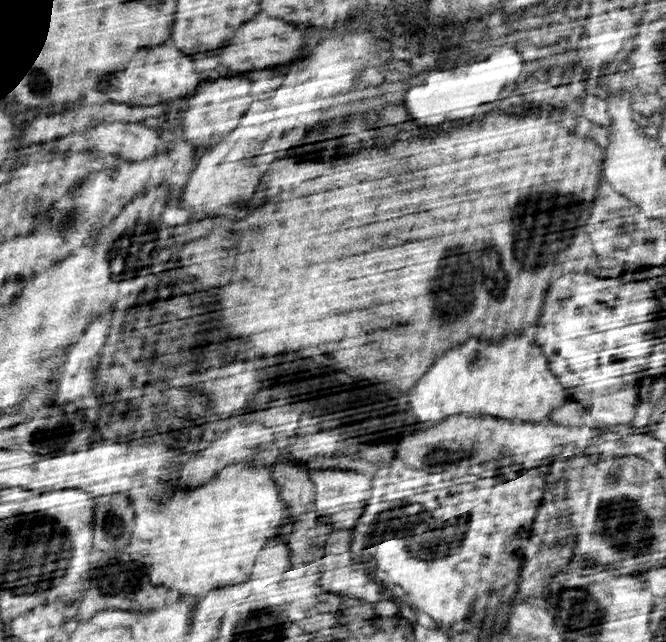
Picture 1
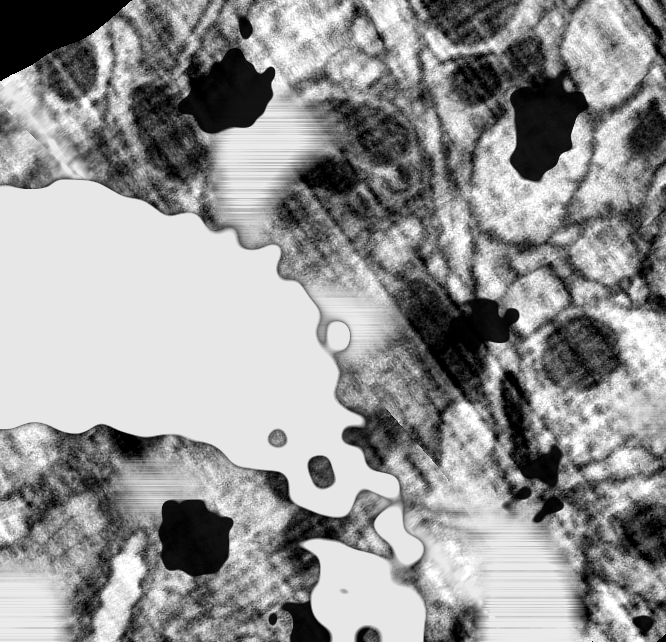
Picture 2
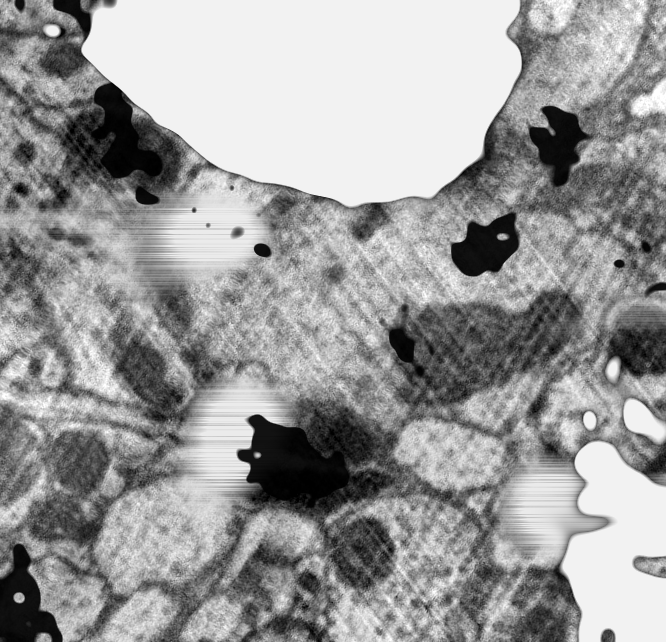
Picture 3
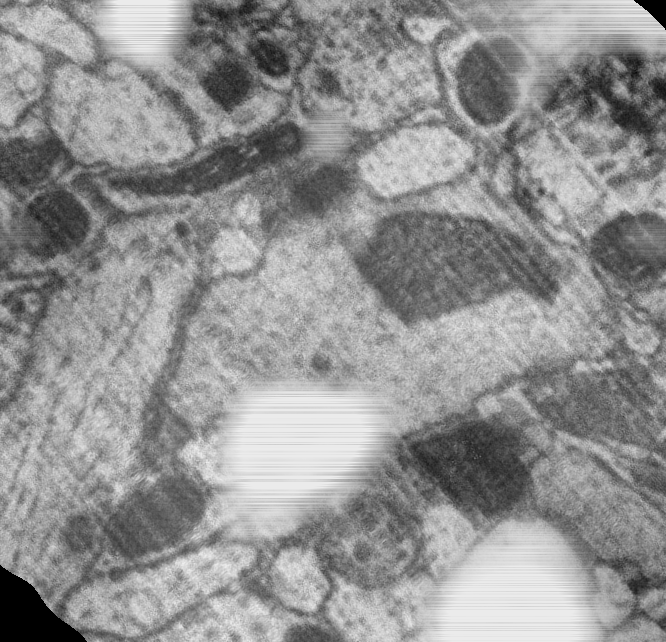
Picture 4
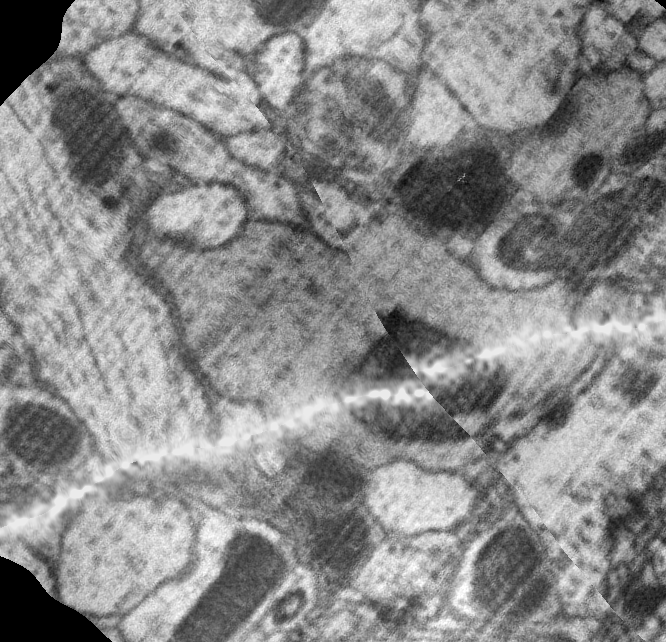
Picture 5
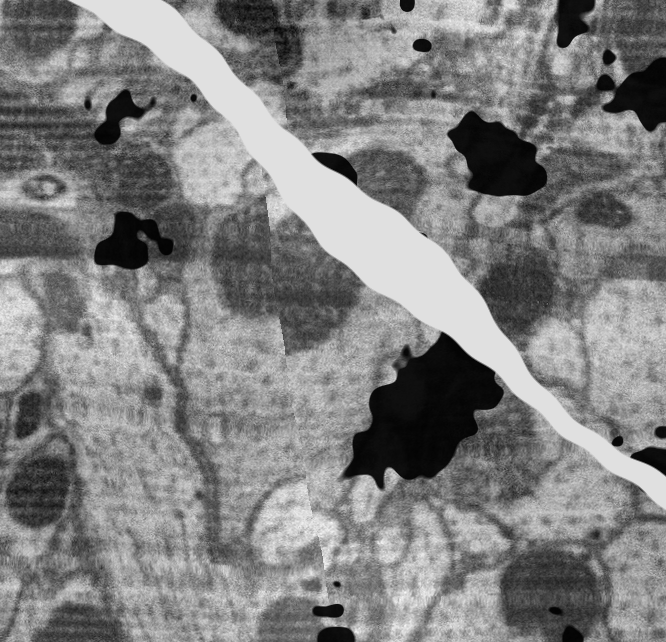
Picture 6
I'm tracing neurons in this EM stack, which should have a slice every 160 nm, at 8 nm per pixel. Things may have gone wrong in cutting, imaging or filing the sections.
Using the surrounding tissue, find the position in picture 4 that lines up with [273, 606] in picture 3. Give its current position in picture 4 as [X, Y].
[227, 50]

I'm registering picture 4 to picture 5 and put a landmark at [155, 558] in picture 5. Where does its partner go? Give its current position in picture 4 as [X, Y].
[133, 95]

